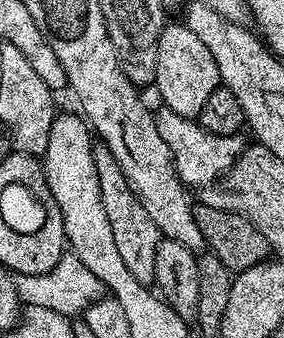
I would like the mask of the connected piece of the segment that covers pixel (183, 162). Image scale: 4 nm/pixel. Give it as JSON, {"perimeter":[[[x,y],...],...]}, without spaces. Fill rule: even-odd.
{"perimeter":[[[165,106],[159,110],[155,112],[158,133],[162,136],[162,141],[166,141],[166,149],[170,149],[172,164],[176,167],[180,180],[192,189],[204,189],[223,180],[245,149],[243,134],[215,135],[196,119],[182,117]]]}

